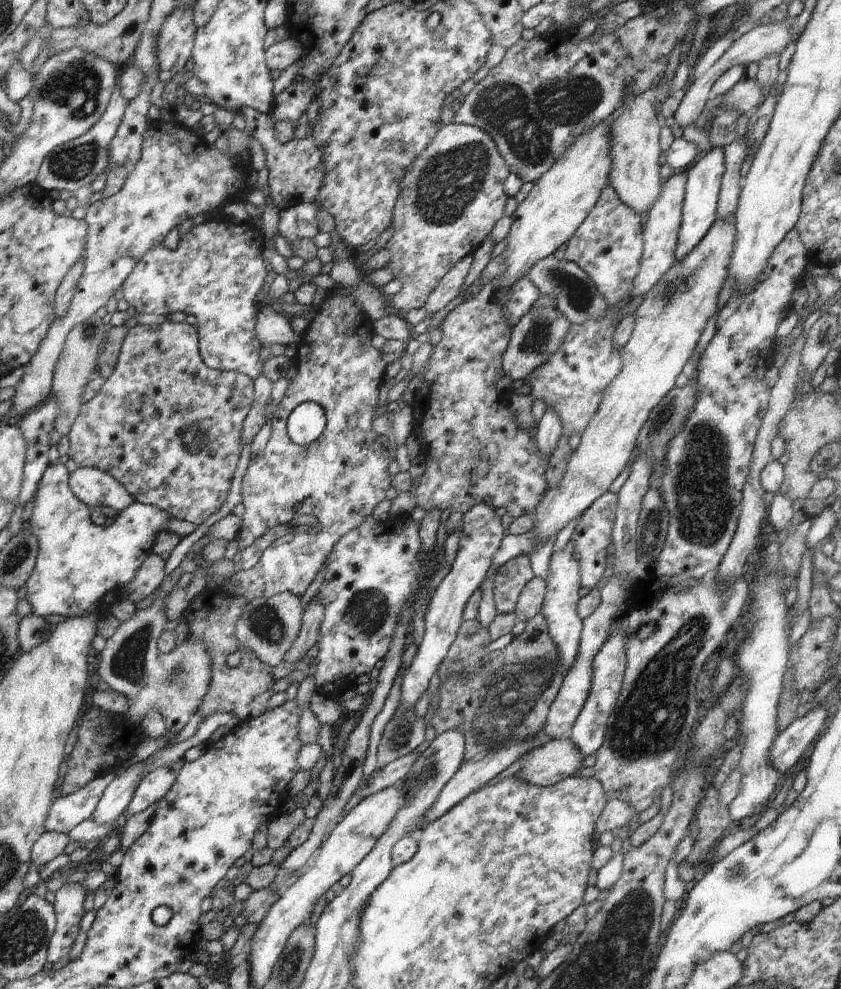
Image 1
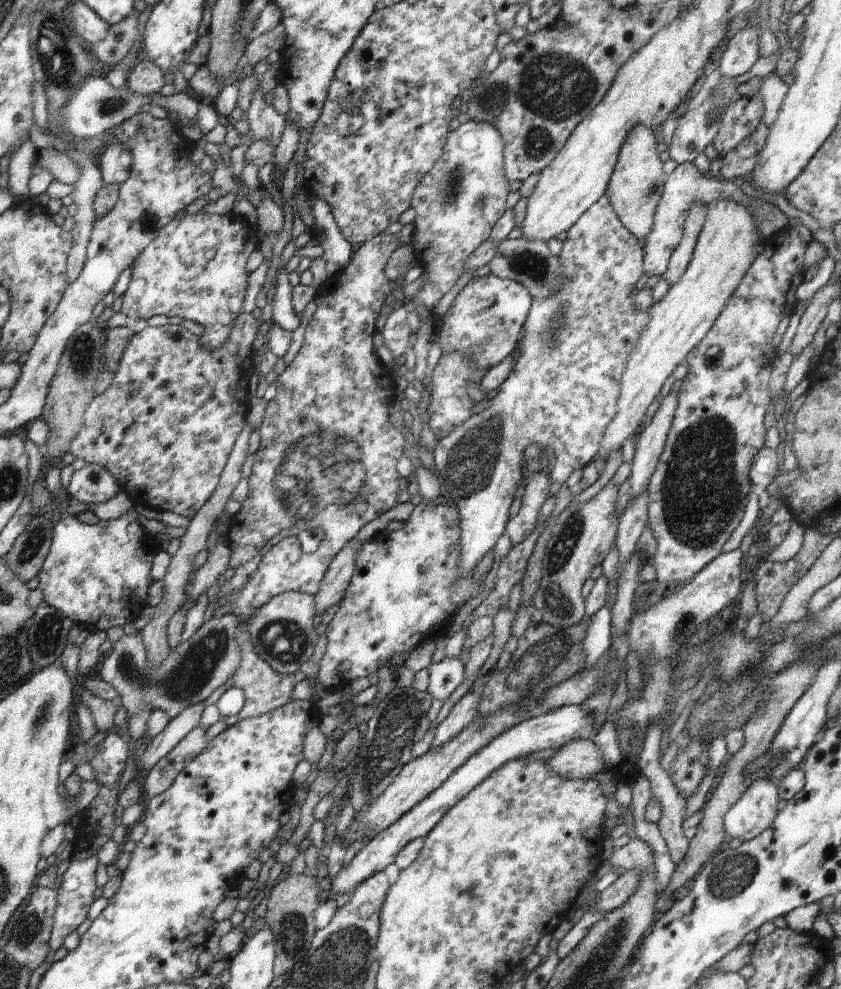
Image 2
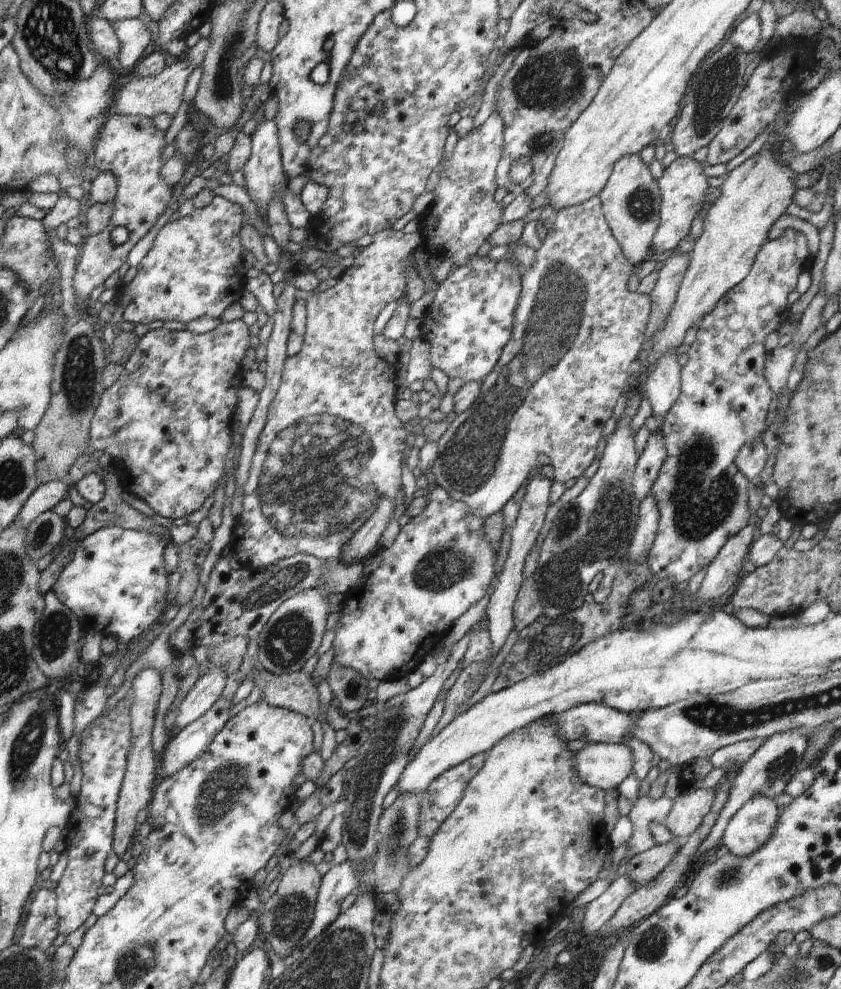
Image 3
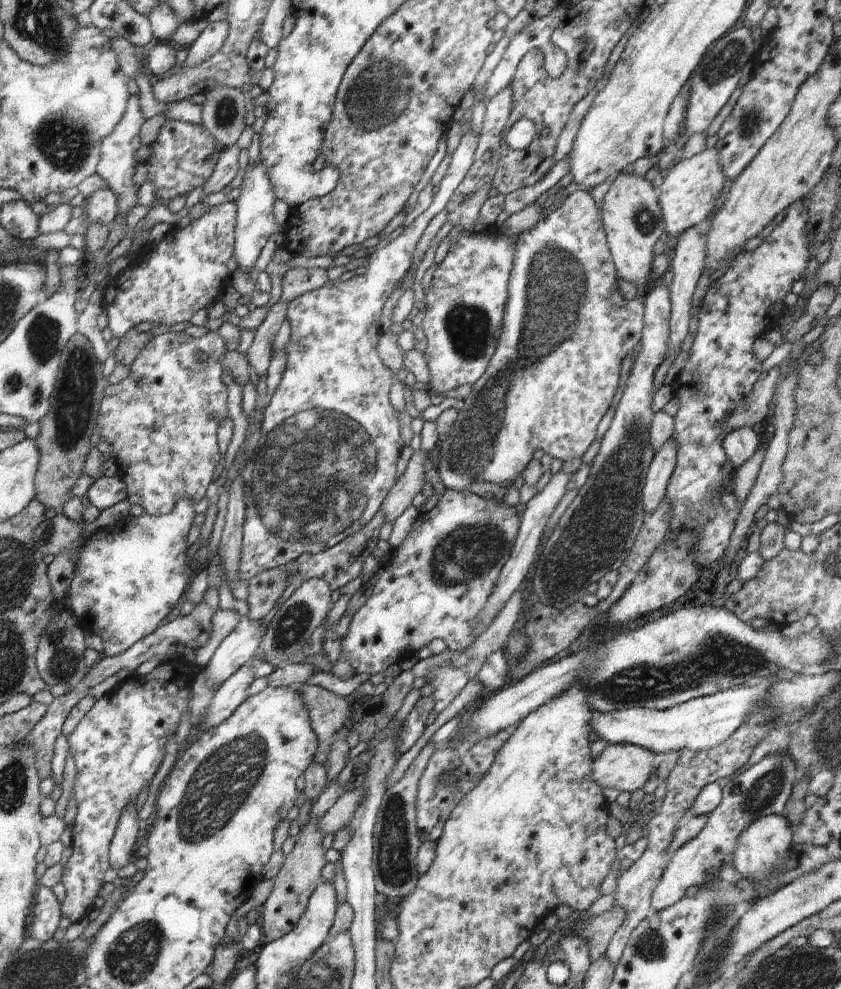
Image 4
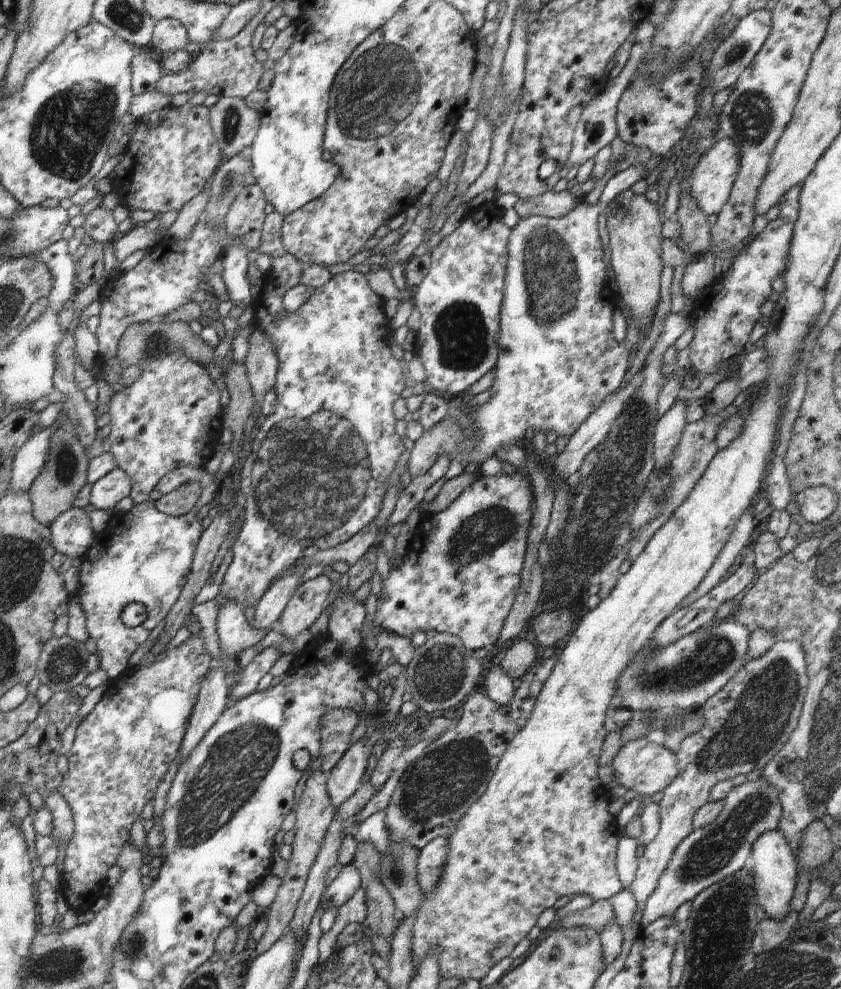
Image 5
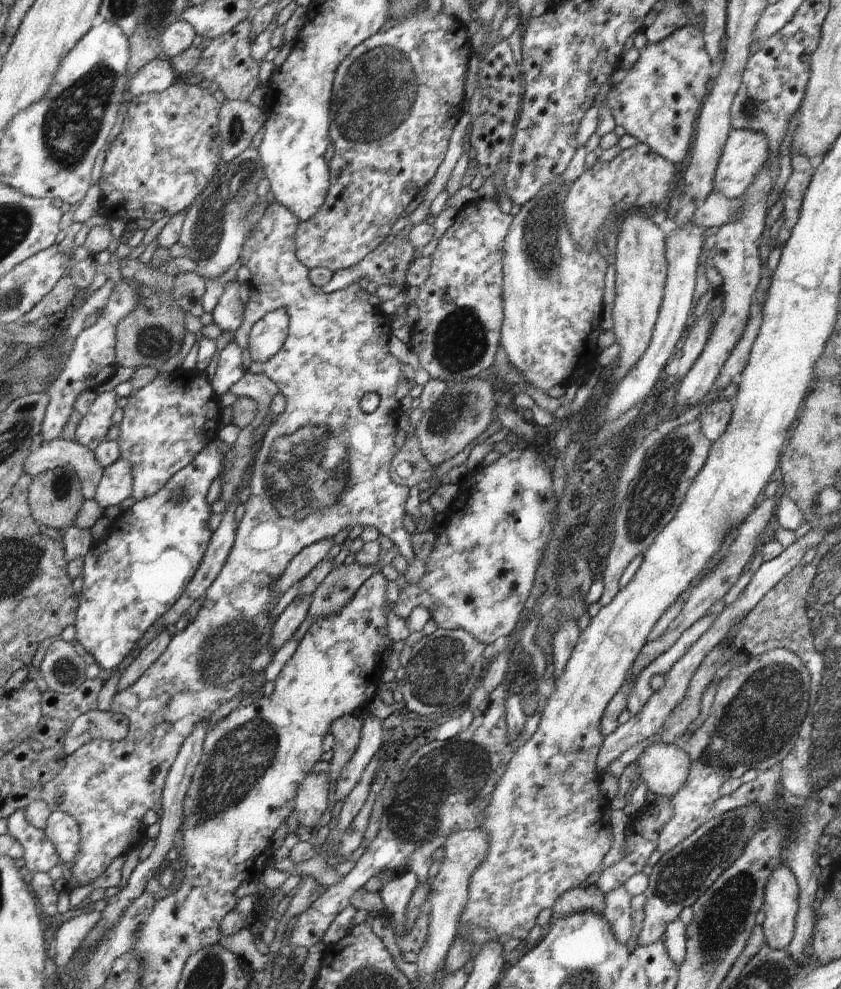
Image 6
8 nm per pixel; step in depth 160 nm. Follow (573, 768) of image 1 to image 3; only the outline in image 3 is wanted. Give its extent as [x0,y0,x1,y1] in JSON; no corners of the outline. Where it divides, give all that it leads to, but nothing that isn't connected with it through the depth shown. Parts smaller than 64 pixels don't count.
[575,743,634,789]

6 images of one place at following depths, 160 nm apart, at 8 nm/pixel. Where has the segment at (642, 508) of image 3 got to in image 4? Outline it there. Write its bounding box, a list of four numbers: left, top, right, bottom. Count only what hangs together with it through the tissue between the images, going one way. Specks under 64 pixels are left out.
[642,438,676,516]

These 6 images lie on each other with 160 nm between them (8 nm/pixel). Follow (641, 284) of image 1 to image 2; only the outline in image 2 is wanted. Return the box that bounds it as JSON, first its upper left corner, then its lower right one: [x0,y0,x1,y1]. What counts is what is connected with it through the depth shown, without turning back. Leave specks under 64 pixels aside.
[643,163,750,276]

